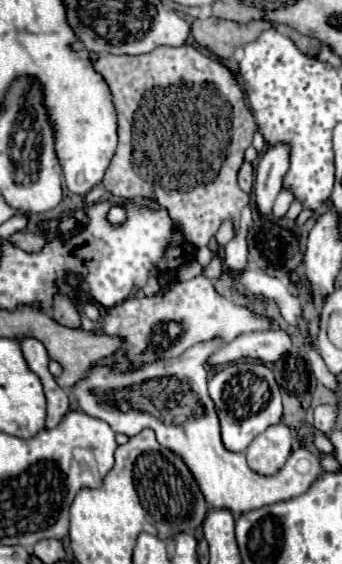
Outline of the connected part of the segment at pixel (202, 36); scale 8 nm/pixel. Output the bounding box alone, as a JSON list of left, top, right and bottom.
[191,16,271,60]

